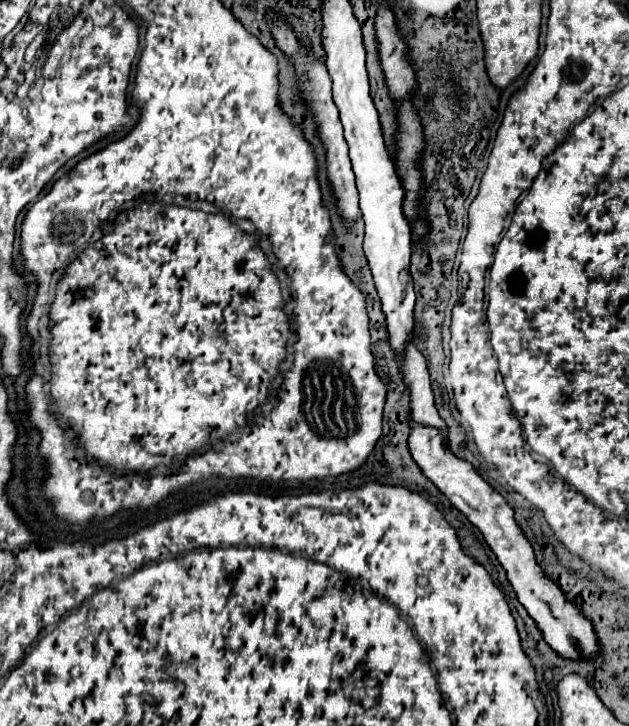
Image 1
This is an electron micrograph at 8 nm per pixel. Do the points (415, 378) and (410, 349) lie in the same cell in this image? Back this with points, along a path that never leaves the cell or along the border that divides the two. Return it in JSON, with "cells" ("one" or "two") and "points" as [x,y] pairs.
{"cells":"one","points":[[411,364]]}

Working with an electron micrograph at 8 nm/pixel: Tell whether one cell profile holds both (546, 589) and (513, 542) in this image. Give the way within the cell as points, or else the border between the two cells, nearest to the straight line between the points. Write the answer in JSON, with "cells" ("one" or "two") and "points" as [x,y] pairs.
{"cells":"one","points":[[521,567]]}

